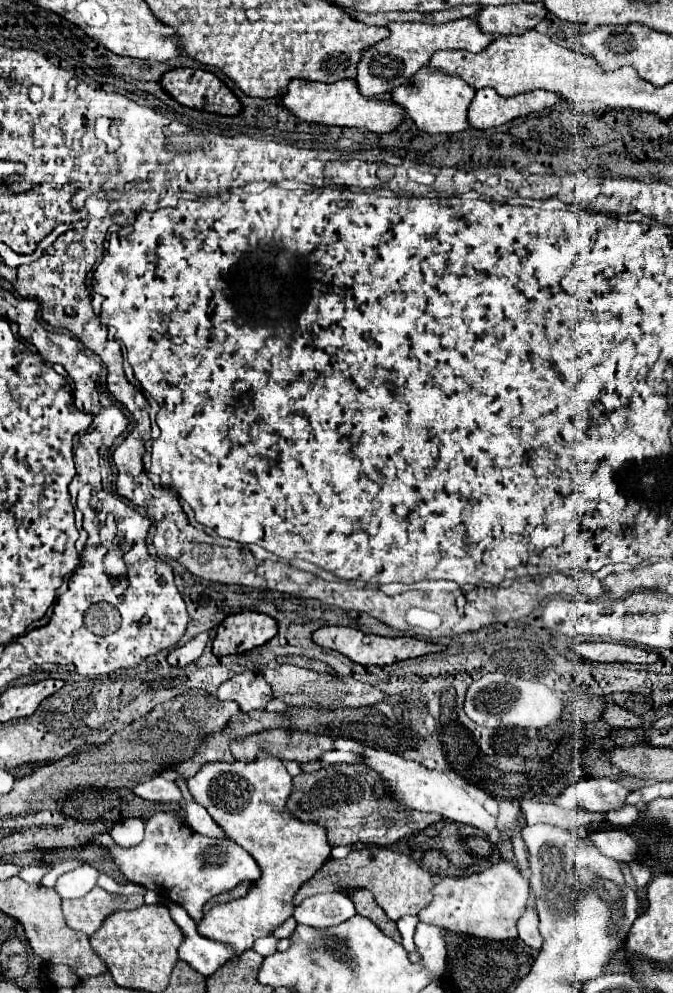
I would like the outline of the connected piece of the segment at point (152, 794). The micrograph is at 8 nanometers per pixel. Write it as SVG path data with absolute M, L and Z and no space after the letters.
M157 775L145 783L139 783L133 789L133 793L149 801L177 801L177 803L181 801L181 791L177 783L165 779L163 775Z

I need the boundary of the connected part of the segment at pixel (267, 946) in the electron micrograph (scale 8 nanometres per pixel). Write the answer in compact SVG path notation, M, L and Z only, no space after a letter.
M269 935L269 937L261 937L261 939L257 939L255 945L253 945L253 949L255 949L259 955L267 957L267 955L271 955L271 953L277 951L275 945L277 945L277 939L275 939L273 935Z

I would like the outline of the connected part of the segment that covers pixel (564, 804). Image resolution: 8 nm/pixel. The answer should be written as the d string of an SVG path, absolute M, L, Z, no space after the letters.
M607 778L581 779L567 787L553 803L561 809L587 809L595 813L607 813L625 805L629 789Z

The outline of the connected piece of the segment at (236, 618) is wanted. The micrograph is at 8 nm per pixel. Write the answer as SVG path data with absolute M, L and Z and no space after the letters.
M241 611L229 615L219 627L213 641L213 655L223 657L231 653L245 653L253 647L265 645L277 635L277 623L265 613Z

